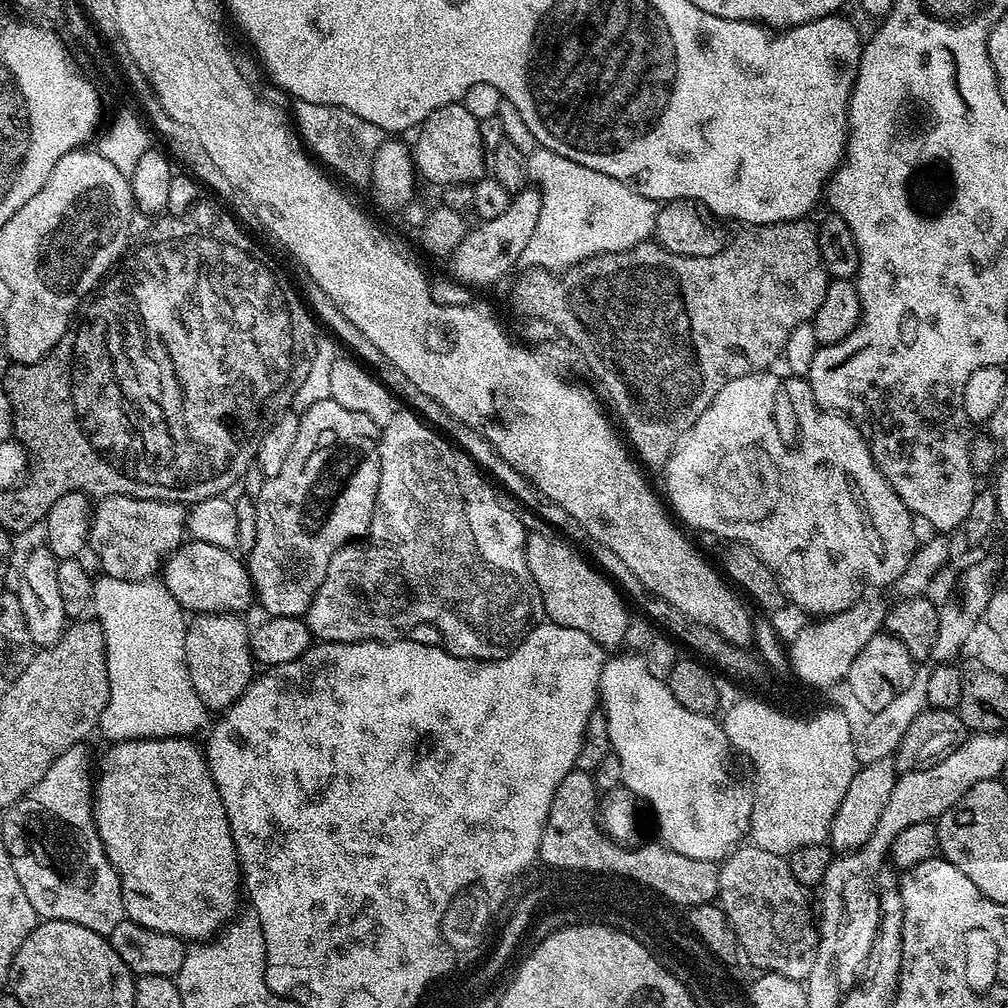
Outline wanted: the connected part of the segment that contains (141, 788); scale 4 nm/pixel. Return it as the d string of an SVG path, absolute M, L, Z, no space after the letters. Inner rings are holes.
M178 736L113 743L104 760L104 773L99 773L94 784L94 811L104 849L120 876L125 917L162 934L200 942L215 936L233 919L236 895L242 892L242 873L226 806L214 786L205 753L192 743Z

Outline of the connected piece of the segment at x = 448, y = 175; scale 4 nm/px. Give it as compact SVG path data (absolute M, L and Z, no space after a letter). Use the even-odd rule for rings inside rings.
M463 103L447 104L436 108L434 114L424 119L415 133L414 163L417 173L432 184L447 186L450 184L475 185L486 176L486 149L479 133L480 121L466 110Z

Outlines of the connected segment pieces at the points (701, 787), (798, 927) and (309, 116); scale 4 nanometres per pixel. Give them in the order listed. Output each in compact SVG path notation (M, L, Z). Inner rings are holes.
M612 654L605 659L604 669L600 675L598 700L601 705L604 703L604 705L602 705L602 711L608 723L612 752L616 754L618 761L622 764L623 787L629 788L635 796L640 797L641 801L650 809L650 812L650 807L652 807L652 812L656 815L657 822L660 823L661 837L659 836L659 839L663 841L667 848L674 850L678 854L686 854L686 858L714 860L717 862L723 861L725 857L743 841L740 840L743 836L745 839L746 833L749 831L752 823L752 801L747 795L744 797L743 794L736 789L736 784L728 777L728 768L724 765L728 760L728 752L730 753L730 745L727 738L724 736L724 730L712 716L694 714L690 710L686 710L686 706L682 706L682 702L678 702L678 698L674 698L674 694L670 694L667 683L658 678L654 678L654 674L650 674L650 670L646 670L646 662L644 661L643 655L616 655L620 654Z
M740 846L735 849L719 865L720 869L720 895L718 897L718 905L725 912L726 918L730 926L734 930L734 934L737 935L737 940L740 943L740 947L742 949L743 955L748 958L749 962L753 964L754 967L760 968L761 973L765 972L773 972L774 974L782 974L786 978L790 978L791 980L799 980L801 982L806 979L806 977L810 974L810 969L814 967L814 958L816 957L816 942L818 939L818 928L814 923L814 912L808 909L808 896L809 893L806 889L799 884L794 878L794 874L791 873L791 866L789 861L785 859L783 856L779 856L778 854L770 854L770 850L762 850L761 848L757 848L755 846L747 846L748 848L744 848L745 846Z
M297 100L291 106L293 108L292 112L290 108L290 116L294 121L295 131L306 145L307 151L321 165L329 164L346 179L353 180L356 184L367 185L370 180L372 158L384 145L386 133L381 128L376 128L374 122L366 122L366 118L350 114L350 110L325 104L311 104L305 100Z

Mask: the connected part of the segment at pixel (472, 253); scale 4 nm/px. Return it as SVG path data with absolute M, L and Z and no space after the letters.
M529 186L512 196L510 206L506 206L506 211L498 214L498 218L480 220L477 228L476 225L469 227L450 257L453 278L460 284L492 284L502 279L516 263L521 263L539 213L539 191Z

